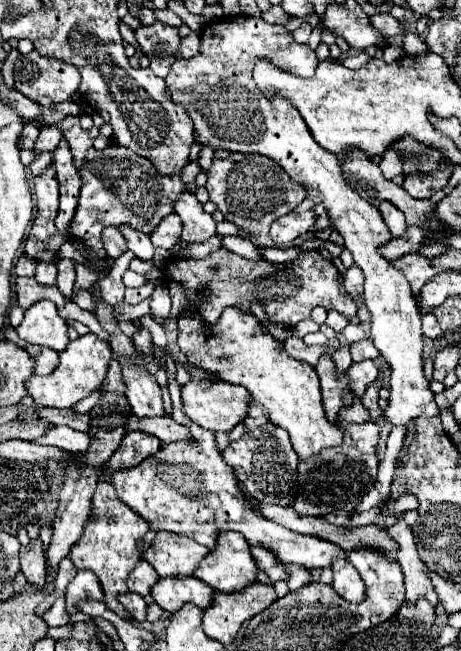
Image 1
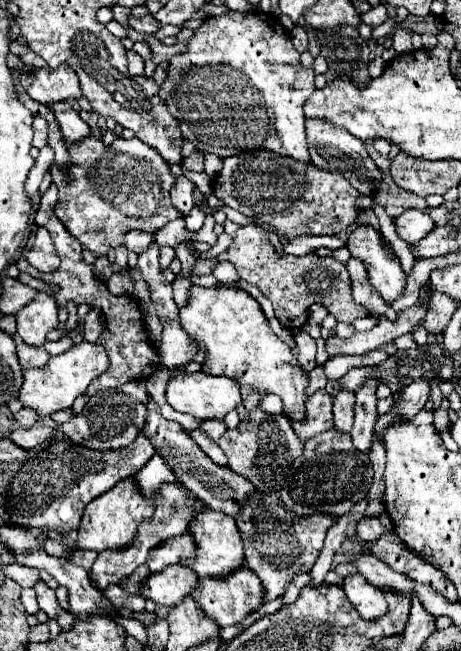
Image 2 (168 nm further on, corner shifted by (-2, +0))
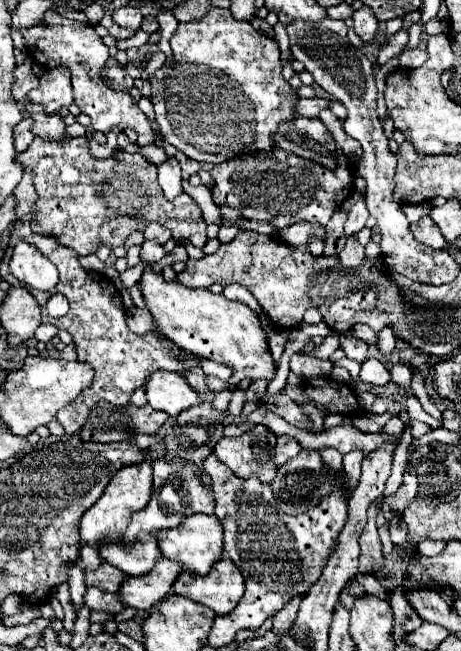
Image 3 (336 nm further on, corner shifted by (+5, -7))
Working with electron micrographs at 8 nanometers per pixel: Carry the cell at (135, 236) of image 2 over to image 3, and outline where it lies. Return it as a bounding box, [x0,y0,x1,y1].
[141,240,165,264]

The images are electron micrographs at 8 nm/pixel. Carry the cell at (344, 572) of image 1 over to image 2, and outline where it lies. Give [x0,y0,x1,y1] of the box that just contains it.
[342,573,388,619]

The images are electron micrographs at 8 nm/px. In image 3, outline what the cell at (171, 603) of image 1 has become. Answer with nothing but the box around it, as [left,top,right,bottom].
[117,556,183,610]

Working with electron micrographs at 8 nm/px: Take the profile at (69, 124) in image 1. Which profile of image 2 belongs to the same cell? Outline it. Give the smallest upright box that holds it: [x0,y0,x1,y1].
[52,101,92,143]

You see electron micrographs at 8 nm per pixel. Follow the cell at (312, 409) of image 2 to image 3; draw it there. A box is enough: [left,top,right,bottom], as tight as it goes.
[273,436,301,468]

